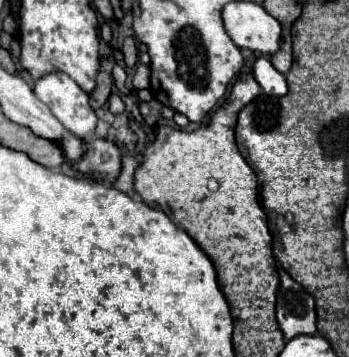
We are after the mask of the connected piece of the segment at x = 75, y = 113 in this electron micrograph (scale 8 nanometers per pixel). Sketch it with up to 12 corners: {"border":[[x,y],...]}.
{"border":[[68,74],[40,78],[34,92],[72,134],[94,134],[88,94]]}

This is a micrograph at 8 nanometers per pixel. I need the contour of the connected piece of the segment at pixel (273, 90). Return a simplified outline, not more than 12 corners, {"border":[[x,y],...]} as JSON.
{"border":[[266,56],[254,64],[254,78],[270,96],[288,92],[286,76]]}

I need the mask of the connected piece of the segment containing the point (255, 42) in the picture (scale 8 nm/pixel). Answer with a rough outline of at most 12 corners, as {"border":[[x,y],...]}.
{"border":[[260,4],[222,10],[238,48],[274,54],[280,22]]}

